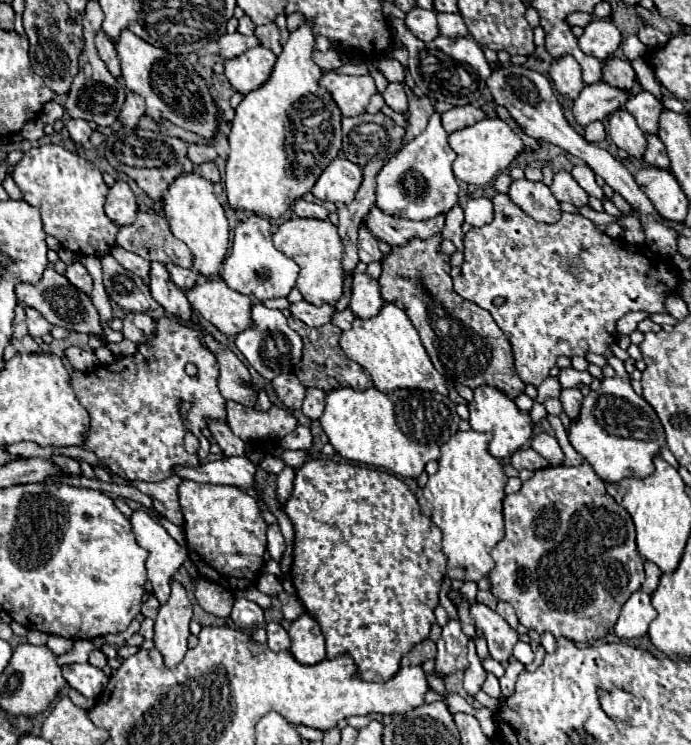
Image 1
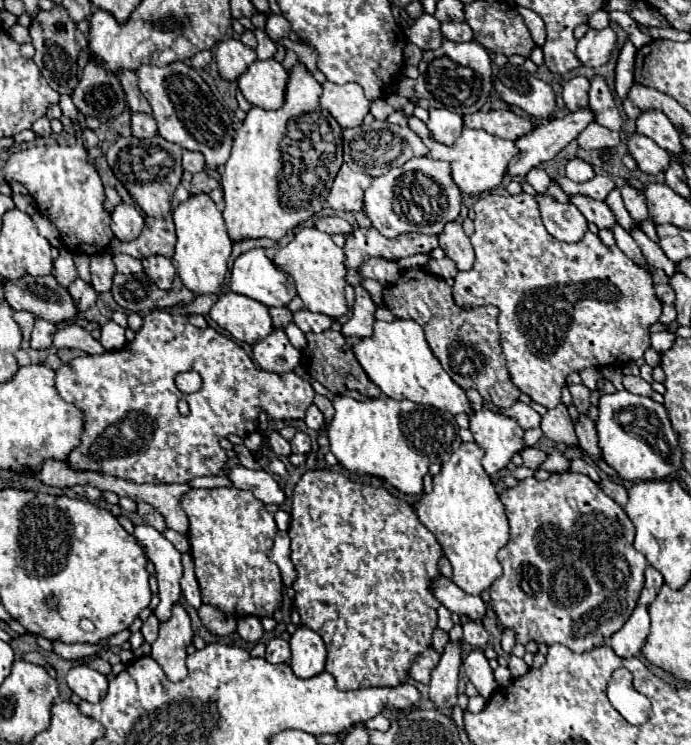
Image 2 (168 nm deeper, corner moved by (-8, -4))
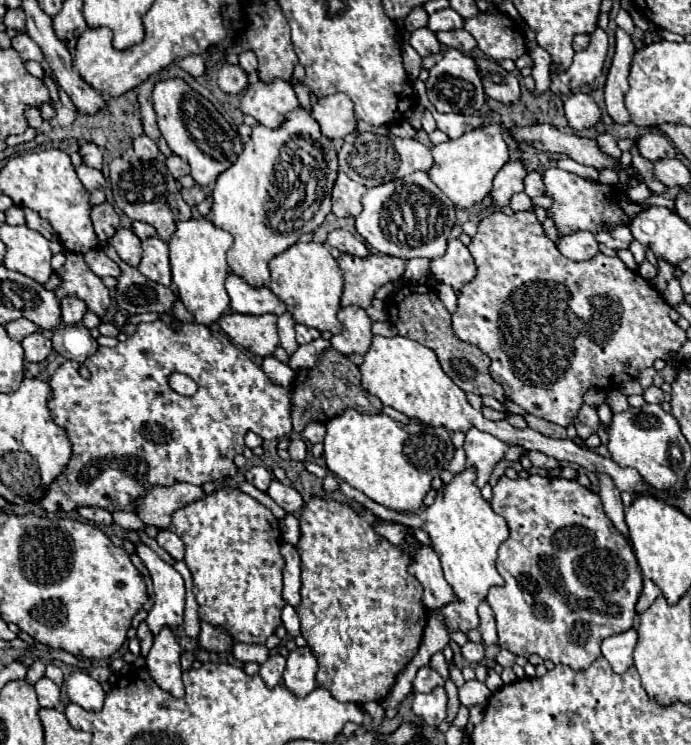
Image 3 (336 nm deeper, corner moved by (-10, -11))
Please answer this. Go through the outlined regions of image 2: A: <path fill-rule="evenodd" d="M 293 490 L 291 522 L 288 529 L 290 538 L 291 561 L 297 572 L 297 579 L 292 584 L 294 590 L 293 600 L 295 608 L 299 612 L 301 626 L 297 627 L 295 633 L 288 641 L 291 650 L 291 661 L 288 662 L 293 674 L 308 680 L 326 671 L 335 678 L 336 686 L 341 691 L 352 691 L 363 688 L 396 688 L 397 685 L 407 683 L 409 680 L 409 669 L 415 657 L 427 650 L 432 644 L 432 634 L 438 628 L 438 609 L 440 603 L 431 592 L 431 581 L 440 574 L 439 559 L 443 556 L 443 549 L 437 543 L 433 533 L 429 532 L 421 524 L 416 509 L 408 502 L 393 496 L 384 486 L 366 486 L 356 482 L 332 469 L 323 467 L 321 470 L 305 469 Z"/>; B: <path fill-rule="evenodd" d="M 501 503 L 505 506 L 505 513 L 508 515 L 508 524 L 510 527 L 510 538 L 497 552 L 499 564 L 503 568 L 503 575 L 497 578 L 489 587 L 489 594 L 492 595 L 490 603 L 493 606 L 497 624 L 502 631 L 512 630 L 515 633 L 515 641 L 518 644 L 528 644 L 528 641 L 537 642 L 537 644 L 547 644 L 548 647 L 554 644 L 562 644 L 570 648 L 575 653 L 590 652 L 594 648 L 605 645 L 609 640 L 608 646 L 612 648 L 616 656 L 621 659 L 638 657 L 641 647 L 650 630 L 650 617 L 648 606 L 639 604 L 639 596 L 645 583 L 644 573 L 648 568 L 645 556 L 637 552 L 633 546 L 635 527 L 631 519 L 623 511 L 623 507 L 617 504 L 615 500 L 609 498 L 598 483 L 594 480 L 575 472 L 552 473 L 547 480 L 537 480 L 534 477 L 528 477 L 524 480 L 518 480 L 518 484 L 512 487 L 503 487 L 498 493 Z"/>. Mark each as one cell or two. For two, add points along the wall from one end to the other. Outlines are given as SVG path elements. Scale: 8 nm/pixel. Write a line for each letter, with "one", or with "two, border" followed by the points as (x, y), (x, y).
A: two, border (301, 625), (312, 629), (322, 639), (326, 650), (324, 670)
B: two, border (637, 602), (630, 616), (609, 639)

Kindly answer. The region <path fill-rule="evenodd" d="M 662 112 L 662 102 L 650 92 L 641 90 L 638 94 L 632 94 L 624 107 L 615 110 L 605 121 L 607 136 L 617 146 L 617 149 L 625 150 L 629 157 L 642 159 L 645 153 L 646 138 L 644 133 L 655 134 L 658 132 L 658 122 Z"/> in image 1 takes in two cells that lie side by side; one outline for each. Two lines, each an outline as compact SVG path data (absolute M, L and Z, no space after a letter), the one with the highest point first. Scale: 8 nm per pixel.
M642 89L638 94L632 94L624 107L633 114L643 133L655 134L658 132L662 102L659 102L653 94Z
M621 107L608 116L605 121L607 136L617 146L625 150L629 157L642 159L645 153L646 138L633 114Z

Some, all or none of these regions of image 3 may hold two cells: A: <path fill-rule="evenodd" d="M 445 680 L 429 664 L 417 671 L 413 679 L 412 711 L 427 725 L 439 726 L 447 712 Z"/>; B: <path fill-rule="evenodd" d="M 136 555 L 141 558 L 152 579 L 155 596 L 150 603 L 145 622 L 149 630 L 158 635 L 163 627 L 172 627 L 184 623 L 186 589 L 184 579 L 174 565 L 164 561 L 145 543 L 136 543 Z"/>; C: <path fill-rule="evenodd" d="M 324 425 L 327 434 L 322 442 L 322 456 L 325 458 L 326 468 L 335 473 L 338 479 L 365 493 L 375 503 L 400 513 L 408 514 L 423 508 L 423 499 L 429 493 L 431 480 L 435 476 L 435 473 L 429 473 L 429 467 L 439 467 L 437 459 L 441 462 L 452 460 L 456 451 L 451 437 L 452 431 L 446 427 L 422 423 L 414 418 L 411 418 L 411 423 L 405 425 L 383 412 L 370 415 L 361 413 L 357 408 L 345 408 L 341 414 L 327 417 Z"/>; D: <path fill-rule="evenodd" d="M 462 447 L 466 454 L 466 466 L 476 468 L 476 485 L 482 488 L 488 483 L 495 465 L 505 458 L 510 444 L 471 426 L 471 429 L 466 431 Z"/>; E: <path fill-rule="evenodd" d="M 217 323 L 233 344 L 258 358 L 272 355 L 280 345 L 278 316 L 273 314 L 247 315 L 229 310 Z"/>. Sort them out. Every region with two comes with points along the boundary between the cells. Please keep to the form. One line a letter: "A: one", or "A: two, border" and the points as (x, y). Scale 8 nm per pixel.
A: two, border (443, 686), (438, 685), (430, 691), (414, 693)
B: one
C: one
D: one
E: one

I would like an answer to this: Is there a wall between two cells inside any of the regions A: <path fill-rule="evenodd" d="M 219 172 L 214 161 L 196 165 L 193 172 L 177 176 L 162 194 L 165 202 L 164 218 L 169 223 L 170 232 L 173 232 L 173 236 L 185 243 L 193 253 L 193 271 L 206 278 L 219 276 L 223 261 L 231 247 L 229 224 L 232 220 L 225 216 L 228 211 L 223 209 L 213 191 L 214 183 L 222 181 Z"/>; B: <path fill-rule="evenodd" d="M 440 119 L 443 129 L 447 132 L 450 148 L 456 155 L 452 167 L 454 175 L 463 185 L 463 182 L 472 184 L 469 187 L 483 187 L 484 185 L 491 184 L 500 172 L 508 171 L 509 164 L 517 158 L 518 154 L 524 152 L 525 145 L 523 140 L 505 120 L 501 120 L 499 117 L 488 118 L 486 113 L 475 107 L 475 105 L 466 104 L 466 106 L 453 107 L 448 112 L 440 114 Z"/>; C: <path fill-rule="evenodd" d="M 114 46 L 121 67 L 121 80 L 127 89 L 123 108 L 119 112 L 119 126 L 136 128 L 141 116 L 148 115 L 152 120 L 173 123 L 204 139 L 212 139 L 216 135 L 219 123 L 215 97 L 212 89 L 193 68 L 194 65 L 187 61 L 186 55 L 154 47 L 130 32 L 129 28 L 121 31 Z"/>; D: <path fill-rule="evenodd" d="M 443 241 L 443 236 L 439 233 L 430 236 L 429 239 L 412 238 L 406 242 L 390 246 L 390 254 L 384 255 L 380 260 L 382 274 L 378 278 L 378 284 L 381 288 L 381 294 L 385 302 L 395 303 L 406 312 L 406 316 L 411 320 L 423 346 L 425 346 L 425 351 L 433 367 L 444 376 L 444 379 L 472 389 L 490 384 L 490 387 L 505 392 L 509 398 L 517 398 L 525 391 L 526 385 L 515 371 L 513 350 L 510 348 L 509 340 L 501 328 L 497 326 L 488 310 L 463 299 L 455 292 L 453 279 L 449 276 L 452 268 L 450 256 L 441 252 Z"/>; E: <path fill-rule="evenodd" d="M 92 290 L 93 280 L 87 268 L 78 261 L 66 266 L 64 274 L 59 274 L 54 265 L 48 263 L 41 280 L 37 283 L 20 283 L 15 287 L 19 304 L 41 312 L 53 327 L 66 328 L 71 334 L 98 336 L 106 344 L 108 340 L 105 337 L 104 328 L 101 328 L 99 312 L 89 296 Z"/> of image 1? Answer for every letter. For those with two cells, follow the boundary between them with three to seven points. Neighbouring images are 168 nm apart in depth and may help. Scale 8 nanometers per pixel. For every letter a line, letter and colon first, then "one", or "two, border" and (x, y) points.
A: two, border (193, 171), (204, 177), (214, 182)
B: two, border (486, 117), (466, 126), (447, 134)
C: two, border (127, 91), (134, 91), (144, 100), (146, 114)
D: one
E: two, border (64, 274), (74, 286), (88, 295)

